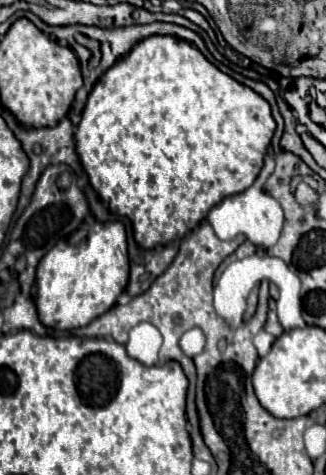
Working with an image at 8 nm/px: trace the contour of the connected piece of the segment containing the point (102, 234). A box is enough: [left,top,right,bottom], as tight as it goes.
[37,221,129,329]

